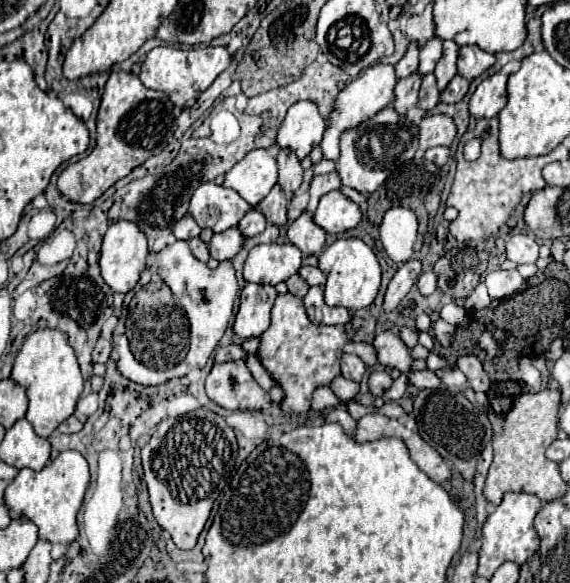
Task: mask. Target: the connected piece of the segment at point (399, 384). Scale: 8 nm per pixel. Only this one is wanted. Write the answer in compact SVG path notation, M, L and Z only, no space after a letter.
M402 373L398 379L396 379L390 389L388 389L381 397L375 400L375 406L383 406L383 403L391 400L397 400L401 398L407 389L407 376Z

